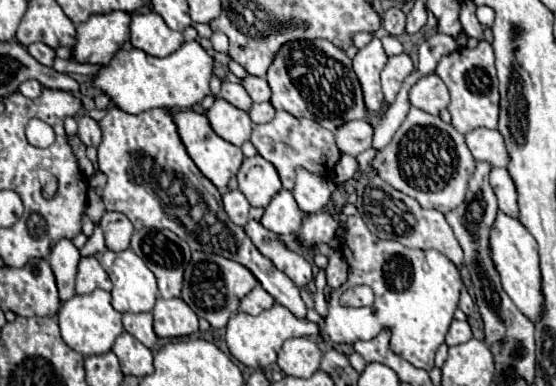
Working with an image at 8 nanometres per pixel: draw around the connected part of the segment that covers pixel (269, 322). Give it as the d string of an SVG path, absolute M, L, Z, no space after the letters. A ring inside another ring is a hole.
M274 303L270 309L262 311L260 315L252 317L248 313L234 313L226 325L226 343L230 353L252 369L264 369L272 363L276 363L276 353L282 347L282 343L290 337L318 337L318 325L308 319L294 317L284 305Z

